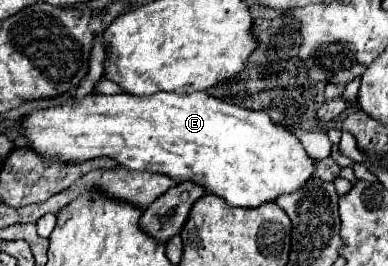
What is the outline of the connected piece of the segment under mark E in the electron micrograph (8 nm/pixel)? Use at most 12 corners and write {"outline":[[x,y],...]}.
{"outline":[[207,92],[89,94],[23,120],[109,156],[259,208],[315,174],[265,112]]}

